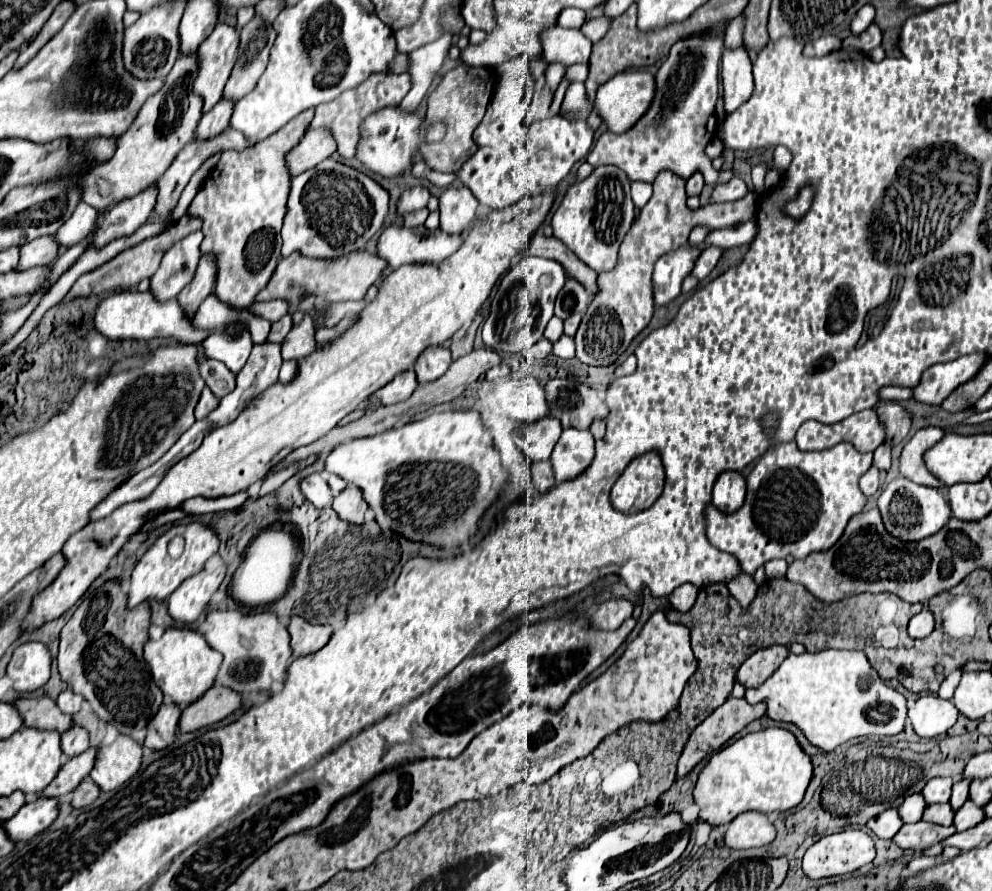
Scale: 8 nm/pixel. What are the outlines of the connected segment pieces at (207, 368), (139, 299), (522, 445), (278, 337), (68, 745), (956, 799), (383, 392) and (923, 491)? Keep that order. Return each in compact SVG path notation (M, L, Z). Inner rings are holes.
M201 357L197 359L199 365L199 373L205 381L205 385L211 389L211 393L221 399L227 393L231 393L235 389L235 373L229 371L221 361L209 359L209 357Z
M121 291L115 295L105 297L93 317L93 327L105 335L107 339L153 339L153 337L175 337L183 343L199 345L211 331L199 331L191 327L191 321L185 317L183 309L179 309L177 301L165 301L157 303L149 291Z
M547 415L533 423L519 423L511 439L513 443L531 459L531 461L543 461L551 457L553 445L557 443L557 437L561 435L561 423Z
M287 313L285 317L281 317L279 321L275 321L271 325L271 333L267 337L267 341L275 341L275 343L281 343L285 339L285 335L291 331L293 327L293 321L291 321L291 313Z
M73 725L61 735L61 749L67 757L75 757L89 749L89 731L81 725Z
M963 779L963 781L957 781L957 783L953 785L951 799L949 799L953 811L957 811L957 809L967 801L967 797L969 797L969 783L971 783L969 779Z
M407 369L399 373L393 381L389 381L385 387L381 387L375 395L383 405L393 405L399 401L405 401L417 387L417 375L413 369Z
M897 477L883 489L883 493L879 495L879 509L889 533L905 541L919 541L921 537L937 533L937 529L941 529L951 517L949 503L937 487L917 485L907 477Z

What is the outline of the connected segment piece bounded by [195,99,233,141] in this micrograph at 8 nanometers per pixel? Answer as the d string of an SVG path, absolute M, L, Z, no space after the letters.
M221 99L209 113L205 113L197 125L195 131L195 141L209 141L213 137L217 137L223 129L229 127L229 119L233 113L233 105L229 105L229 101Z

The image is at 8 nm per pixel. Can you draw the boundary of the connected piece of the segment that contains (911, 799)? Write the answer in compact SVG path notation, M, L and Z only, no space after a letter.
M909 793L909 795L905 795L905 799L897 811L899 811L899 817L903 819L903 823L917 823L921 819L923 809L925 809L925 801L923 801L921 793Z

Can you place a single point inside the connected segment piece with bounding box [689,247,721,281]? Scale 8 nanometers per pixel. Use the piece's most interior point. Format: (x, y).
(708, 257)

